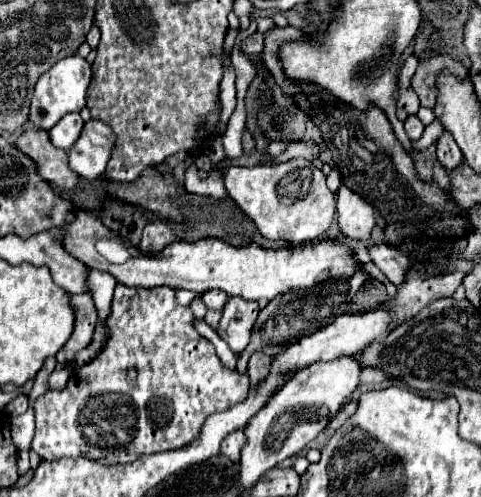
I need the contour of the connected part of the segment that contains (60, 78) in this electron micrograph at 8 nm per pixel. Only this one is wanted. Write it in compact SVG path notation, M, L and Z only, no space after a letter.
M74 55L74 57L66 57L66 59L58 61L50 71L46 71L38 79L38 83L34 87L34 97L32 97L32 105L30 105L30 121L36 127L42 127L48 131L66 113L80 111L86 103L86 91L90 87L90 81L92 81L92 69L86 59Z

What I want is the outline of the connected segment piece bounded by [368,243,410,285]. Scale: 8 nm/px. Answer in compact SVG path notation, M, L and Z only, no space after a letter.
M384 243L382 245L370 245L368 251L370 251L372 261L380 267L380 271L388 277L390 283L402 285L406 281L410 261L404 253L394 251L394 247L386 247Z

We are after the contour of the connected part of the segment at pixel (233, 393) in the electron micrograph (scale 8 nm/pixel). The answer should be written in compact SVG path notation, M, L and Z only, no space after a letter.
M118 283L108 327L110 337L104 351L92 363L76 369L64 389L48 391L36 399L36 433L30 449L44 461L80 455L100 465L126 465L140 455L182 449L198 439L200 427L210 413L228 409L246 399L250 391L248 373L222 367L214 345L194 329L190 307L180 307L170 287L146 291Z

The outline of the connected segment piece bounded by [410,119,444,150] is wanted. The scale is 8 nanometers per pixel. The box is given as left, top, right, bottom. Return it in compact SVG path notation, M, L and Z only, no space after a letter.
M435 119L430 125L425 127L422 137L418 141L410 141L413 148L418 150L424 150L435 144L438 137L442 135L444 131L443 125Z

